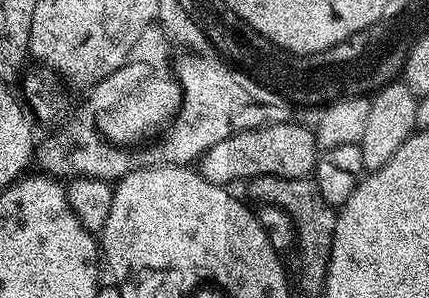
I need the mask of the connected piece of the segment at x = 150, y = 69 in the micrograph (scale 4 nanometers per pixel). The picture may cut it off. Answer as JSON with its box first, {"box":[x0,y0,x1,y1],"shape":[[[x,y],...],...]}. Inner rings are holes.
{"box":[77,62,181,149],"shape":[[[127,62],[124,67],[94,84],[89,91],[91,100],[87,107],[77,111],[84,123],[92,123],[106,142],[119,149],[131,149],[154,140],[175,118],[181,102],[178,80],[168,68],[166,71],[155,63],[135,62]]]}

